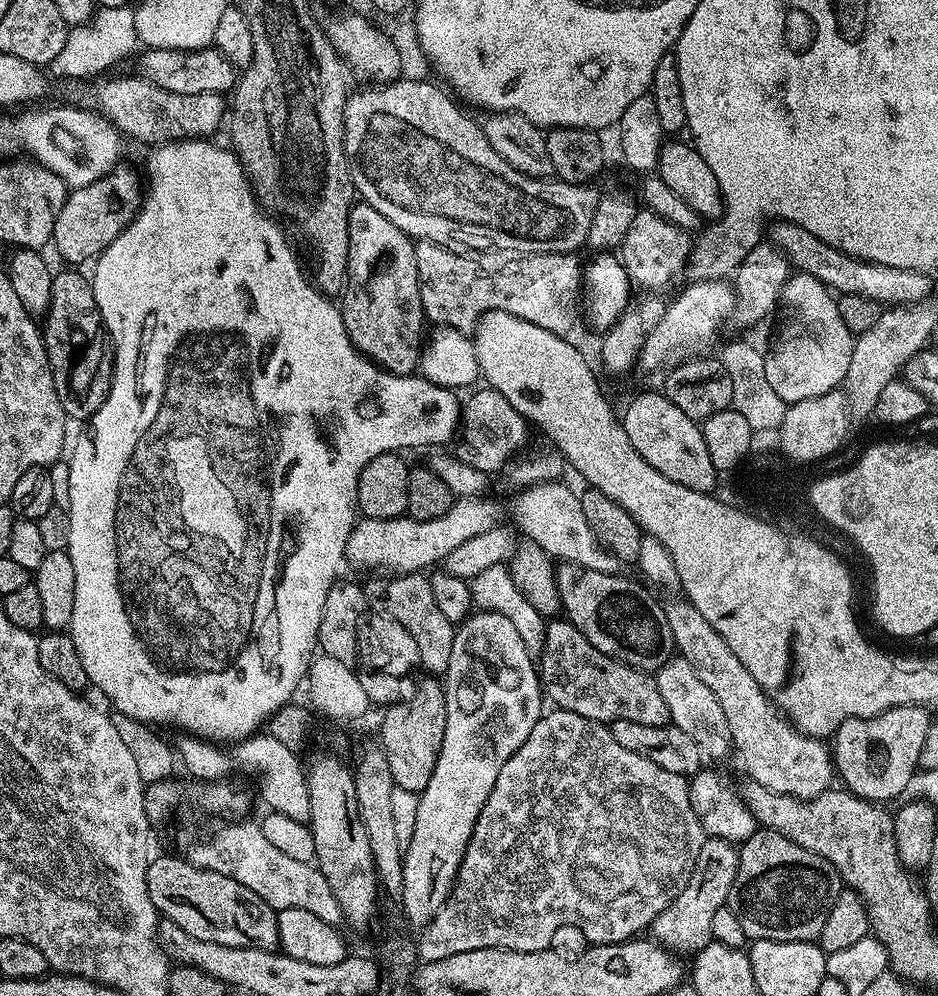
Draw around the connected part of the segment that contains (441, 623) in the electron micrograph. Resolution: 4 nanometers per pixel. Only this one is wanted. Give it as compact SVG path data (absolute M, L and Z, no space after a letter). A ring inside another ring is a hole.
M406 572L388 578L380 588L379 611L385 616L394 618L394 622L399 622L414 637L414 642L418 642L420 668L428 671L425 673L443 674L448 671L456 624L438 610L427 575L420 572Z

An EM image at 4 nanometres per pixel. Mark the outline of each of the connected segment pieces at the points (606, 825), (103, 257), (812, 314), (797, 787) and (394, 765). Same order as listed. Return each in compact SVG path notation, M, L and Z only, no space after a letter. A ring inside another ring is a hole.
M556 708L548 710L540 717L540 721L534 726L534 730L530 730L530 738L526 738L526 742L522 742L522 746L518 746L518 750L510 758L510 762L506 762L506 766L502 766L502 771L498 774L498 782L494 782L494 790L490 790L490 794L486 798L486 806L482 806L482 814L478 814L478 822L474 826L474 830L470 834L470 842L466 846L466 854L462 858L462 862L458 866L458 874L452 883L450 894L446 898L446 902L437 912L432 915L432 920L428 924L423 925L419 929L420 940L418 939L418 956L421 961L441 960L450 954L462 954L466 950L482 950L483 948L505 948L506 950L518 950L519 952L537 952L543 948L552 948L554 942L552 939L561 931L560 922L562 922L562 914L564 914L564 900L562 896L566 894L566 886L572 882L574 874L580 874L580 868L584 862L624 862L624 866L634 866L628 868L628 872L644 872L644 882L654 882L654 886L681 886L680 878L682 878L682 886L686 886L686 882L690 878L690 874L694 870L694 862L698 858L698 854L702 850L702 842L706 839L702 826L698 822L698 814L694 814L694 806L690 806L690 794L688 793L688 780L676 773L664 770L662 766L656 765L649 757L643 757L642 754L636 754L632 750L626 750L614 740L614 734L611 733L609 725L599 720L591 720L590 718L582 718L582 714L574 714L568 712L564 708Z
M201 138L201 139L198 139L198 140L173 140L173 141L172 141L172 143L170 143L170 144L161 144L161 145L159 145L159 146L156 146L156 147L153 147L153 148L152 148L152 149L151 149L151 151L149 151L149 152L152 152L152 153L150 153L150 154L149 154L149 156L148 156L148 176L149 176L149 180L146 180L146 191L145 191L145 192L144 192L144 193L143 193L143 196L142 196L142 207L141 207L141 209L140 209L140 211L139 211L139 212L137 212L137 213L136 213L136 217L134 217L134 219L133 219L133 220L132 220L132 221L130 221L130 222L129 222L129 224L128 224L128 225L126 225L126 227L124 227L124 229L122 229L122 231L121 231L121 232L120 232L120 233L119 233L119 234L118 234L118 238L114 238L114 242L110 242L110 246L106 246L106 250L105 250L105 251L104 251L104 252L102 252L102 253L100 253L100 255L99 255L99 256L97 256L97 257L96 257L96 259L95 259L95 261L94 261L94 267L96 267L96 269L94 269L94 270L93 270L93 272L90 272L90 279L91 279L91 282L92 282L92 289L93 289L93 290L94 290L94 298L95 298L95 299L96 299L96 305L97 305L97 306L98 306L98 310L99 310L99 311L100 311L100 319L101 319L101 321L102 321L102 328L103 328L103 331L104 331L104 332L105 332L105 333L106 333L106 332L107 332L107 331L108 331L108 336L109 336L109 338L110 338L110 339L112 339L112 349L110 349L110 355L111 355L111 358L112 358L112 384L111 384L111 385L110 385L110 387L108 387L108 396L107 396L107 398L106 398L106 399L105 399L105 400L104 400L104 401L103 401L103 402L102 402L102 406L101 406L101 407L100 407L100 408L99 408L99 409L98 409L98 411L96 411L96 413L94 413L94 415L92 415L92 416L91 416L91 418L90 418L90 424L92 424L92 444L76 444L76 445L74 445L74 446L73 446L73 448L72 448L72 445L71 445L71 448L70 448L70 456L71 456L71 452L72 452L72 461L70 461L70 462L69 462L69 464L68 464L68 503L66 503L66 508L67 508L67 511L68 511L68 516L69 516L69 520L70 520L70 536L69 536L69 544L68 544L68 547L67 547L67 549L66 549L66 551L68 551L68 553L69 553L69 554L70 554L70 562L74 562L74 614L73 614L73 615L72 615L72 622L71 622L71 625L70 625L70 635L71 635L71 637L72 637L72 641L73 641L73 642L74 642L74 646L78 646L78 658L82 658L82 666L86 666L86 674L87 674L87 675L88 675L88 682L89 682L89 685L91 685L91 687L92 687L92 688L93 688L93 689L94 689L94 688L95 688L95 687L96 687L96 688L101 688L101 690L102 690L102 691L104 691L104 696L105 696L105 698L106 698L106 699L108 699L108 700L109 700L109 702L110 702L110 703L112 703L112 704L116 704L116 705L112 705L112 706L114 706L114 708L115 708L115 711L117 711L117 712L121 712L121 713L122 713L122 714L126 714L126 715L128 715L128 716L129 716L129 717L130 717L130 718L132 718L132 719L136 719L136 720L138 720L138 721L140 721L140 722L141 722L141 723L143 723L143 724L147 724L147 725L149 725L149 726L159 726L159 725L158 725L158 724L164 724L164 723L168 723L168 724L177 724L177 726L178 726L178 727L180 727L180 728L184 728L184 729L180 729L180 730L183 730L183 731L184 731L184 732L185 732L185 733L188 733L188 734L195 734L195 735L196 735L196 736L198 736L198 737L200 737L200 738L201 738L201 739L203 739L203 740L204 740L204 741L213 741L213 742L235 742L235 741L240 741L240 740L244 740L244 739L246 739L246 738L248 738L248 737L249 737L249 736L251 736L251 735L253 735L253 733L255 733L255 732L256 732L256 731L257 731L257 729L259 729L259 728L260 728L260 727L261 727L261 725L263 725L263 724L264 724L264 723L265 723L265 722L267 722L267 721L268 721L268 720L269 720L269 719L270 719L270 718L271 718L271 716L272 716L272 715L274 715L274 714L275 714L275 712L276 712L276 711L277 711L277 710L278 710L278 709L279 709L279 708L280 708L280 707L282 707L282 706L283 706L283 705L284 705L284 704L287 704L287 703L289 703L289 701L291 701L291 700L292 700L292 699L293 699L293 696L292 696L292 691L294 691L294 690L295 690L295 688L296 688L296 687L298 687L298 686L299 686L299 684L300 684L300 687L301 687L301 685L303 685L303 684L304 684L304 683L305 683L305 680L306 680L306 677L307 677L307 674L308 674L308 668L309 668L309 664L311 664L311 663L312 663L312 659L313 659L313 657L314 657L314 653L315 653L315 652L316 652L316 651L317 651L317 648L318 648L318 626L319 626L319 625L320 625L320 623L321 623L321 622L322 622L322 606L326 606L326 594L330 594L330 590L331 590L331 589L332 589L332 586L333 586L333 584L335 584L335 583L336 583L336 581L337 581L337 579L338 579L338 573L336 573L336 571L338 571L338 570L339 570L339 568L340 568L340 563L341 563L341 564L342 564L342 565L343 565L343 564L344 564L344 563L345 563L345 560L346 560L346 557L345 557L345 554L344 554L344 551L345 551L345 550L346 550L346 546L347 546L347 545L348 545L348 539L349 539L349 538L350 538L350 534L351 534L351 533L352 533L352 526L353 526L353 524L355 524L355 523L356 523L356 521L357 521L357 519L358 519L358 509L357 509L357 502L356 502L356 491L357 491L357 490L358 490L358 482L359 482L359 475L360 475L360 474L362 474L362 470L363 470L363 468L364 468L364 467L365 467L365 466L366 466L366 464L367 464L367 463L368 463L368 462L370 462L370 460L371 460L371 459L374 459L374 458L376 458L376 457L378 457L378 456L379 456L379 455L382 455L382 454L386 454L386 453L387 453L387 452L394 452L394 453L399 453L399 454L400 454L400 453L403 453L403 452L404 452L404 451L405 451L405 450L404 450L404 449L403 449L403 448L428 448L428 447L430 447L430 446L431 446L431 444L444 444L444 443L446 443L446 442L447 442L447 440L448 440L448 439L450 439L450 440L449 440L449 441L451 441L451 440L452 440L452 439L453 439L453 437L455 437L455 436L456 436L456 435L457 435L457 432L458 432L458 429L459 429L459 428L460 428L460 427L461 427L461 422L460 422L460 414L461 414L461 411L462 411L462 400L461 400L461 397L459 397L459 398L458 398L458 397L456 397L456 396L459 396L459 395L457 395L457 393L456 393L456 392L455 392L455 391L453 391L453 389L450 389L450 388L443 388L443 387L442 387L442 386L438 386L438 385L437 385L437 384L432 384L432 383L430 383L430 381L428 381L428 380L426 380L426 379L424 379L424 377L423 377L423 376L421 376L421 375L419 375L419 374L413 374L413 375L410 375L410 376L399 376L399 375L398 375L398 374L394 374L394 373L393 373L393 372L387 372L387 370L386 370L386 369L384 369L384 368L380 368L380 367L379 367L379 366L377 366L377 365L376 365L376 363L375 363L375 362L373 362L373 361L372 361L372 360L367 360L367 359L366 359L366 358L365 358L365 356L363 356L363 354L361 354L361 353L360 353L360 352L359 352L359 351L358 351L358 349L357 349L357 348L355 348L355 347L354 347L354 346L353 346L353 345L352 345L352 343L351 343L351 342L350 342L350 334L346 334L346 326L345 326L345 325L344 325L344 319L343 319L343 318L342 318L342 314L341 314L341 313L340 313L340 309L339 309L339 307L337 307L337 305L336 305L336 304L335 304L335 303L333 303L333 304L331 304L331 302L333 302L333 301L332 301L332 300L331 300L331 299L329 299L329 297L328 297L328 296L327 296L327 295L324 295L324 293L322 293L322 292L321 292L321 291L320 291L320 289L318 289L318 287L317 287L317 286L316 286L316 284L315 284L315 283L313 283L313 281L312 281L312 280L311 280L311 279L309 279L309 277L308 277L308 276L307 276L307 275L306 275L306 272L305 272L305 269L304 269L304 268L303 268L303 267L302 267L302 264L301 264L301 261L300 261L300 260L299 260L299 259L298 259L298 256L297 256L297 253L296 253L296 252L295 252L295 251L294 251L294 248L293 248L293 245L292 245L292 244L291 244L291 243L290 243L290 240L289 240L289 237L288 237L288 236L287 236L287 235L286 235L286 233L285 233L285 231L284 231L284 229L283 229L283 228L281 228L281 227L280 227L280 225L279 225L279 224L277 224L277 223L276 223L276 221L275 221L275 220L273 220L273 219L272 219L272 217L271 217L271 216L269 216L269 215L268 215L268 213L267 213L267 212L265 212L265 211L264 211L264 209L263 209L263 208L261 208L261 206L260 206L260 201L259 201L259 200L257 200L257 199L256 199L256 193L255 193L255 192L253 192L253 191L252 191L252 186L251 186L251 184L249 184L249 183L248 183L248 176L247 176L247 174L245 174L245 173L244 173L244 167L243 167L243 166L241 166L241 165L240 165L240 160L239 160L239 158L237 158L237 157L236 157L236 153L235 153L235 152L233 152L233 151L232 151L232 149L231 149L231 147L228 147L228 146L224 146L224 148L219 148L219 146L218 146L218 145L216 145L216 144L211 144L211 143L212 143L212 142L213 142L213 141L212 141L212 140L211 140L211 139L208 139L208 138Z
M803 274L791 275L780 292L778 304L782 312L784 308L784 325L781 326L772 349L767 349L764 365L770 386L776 391L778 398L785 400L788 405L802 402L806 398L818 398L827 392L837 391L843 385L850 365L854 337L846 330L846 322L842 322L842 314L838 314L836 302L837 297L821 280Z
M676 598L671 605L667 605L668 621L670 622L670 634L676 643L676 652L683 657L690 666L694 668L695 674L701 678L702 682L710 688L711 693L718 698L719 705L722 706L723 713L730 724L730 736L735 755L740 755L740 760L744 763L747 779L758 782L778 794L793 796L799 800L812 800L818 794L828 791L834 784L834 760L824 749L825 741L815 736L802 734L790 721L788 717L769 700L768 695L754 682L754 676L742 662L738 662L738 654L722 642L722 634L698 614L698 610L687 599Z
M424 678L413 696L397 699L389 703L380 720L379 747L383 749L389 762L390 774L395 787L423 792L430 774L434 774L434 762L438 762L438 750L442 750L442 734L446 726L446 698L444 685L439 679Z

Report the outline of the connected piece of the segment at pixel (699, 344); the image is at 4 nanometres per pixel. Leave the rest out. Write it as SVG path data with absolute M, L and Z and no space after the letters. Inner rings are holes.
M727 279L698 280L689 285L645 333L638 361L642 368L656 370L666 364L675 366L707 353L704 351L715 342L720 327L735 313L736 290Z

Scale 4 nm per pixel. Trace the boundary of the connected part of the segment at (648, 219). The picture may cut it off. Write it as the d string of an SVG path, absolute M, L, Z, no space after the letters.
M640 210L634 222L630 222L630 230L626 230L626 238L620 243L618 256L633 285L641 284L652 292L660 292L670 287L680 275L685 275L689 251L689 233L666 222L656 212Z

